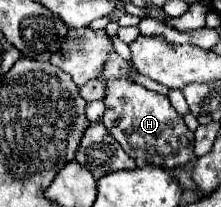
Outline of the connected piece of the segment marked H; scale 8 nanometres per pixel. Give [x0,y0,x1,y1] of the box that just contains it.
[103,77,193,169]

